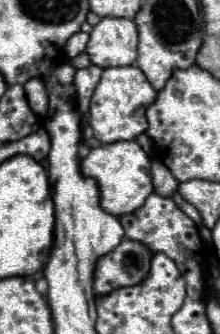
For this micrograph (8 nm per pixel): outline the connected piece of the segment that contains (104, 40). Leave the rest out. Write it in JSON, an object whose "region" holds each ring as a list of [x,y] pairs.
{"region":[[[104,17],[94,25],[86,53],[102,69],[132,65],[138,55],[138,31],[132,19]]]}

